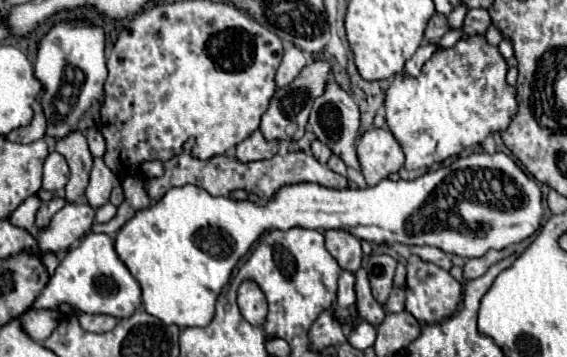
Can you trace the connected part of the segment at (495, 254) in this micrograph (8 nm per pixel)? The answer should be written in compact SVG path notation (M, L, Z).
M488 250L484 256L480 258L468 258L464 264L464 280L472 280L472 278L480 278L492 264L496 264L502 258L508 258L510 252L508 250Z

